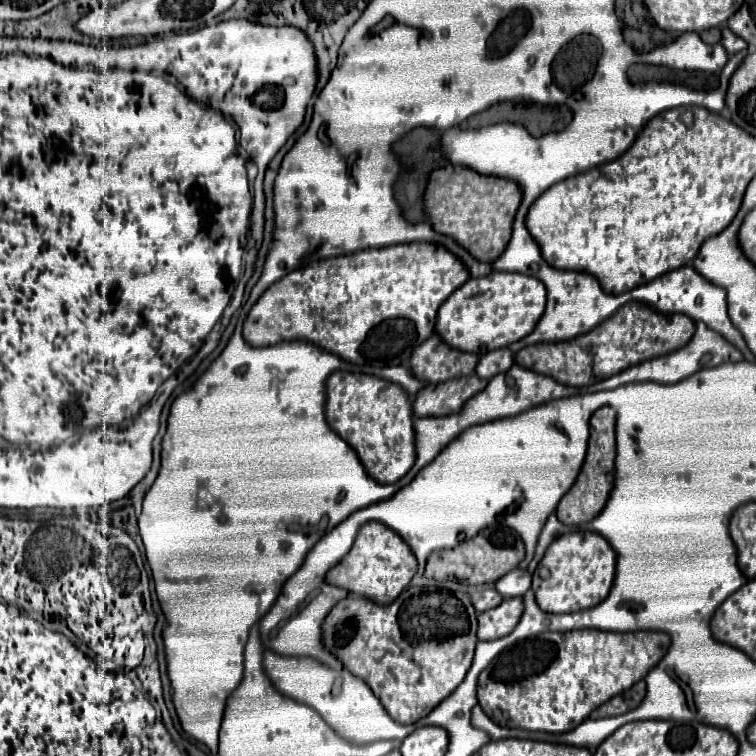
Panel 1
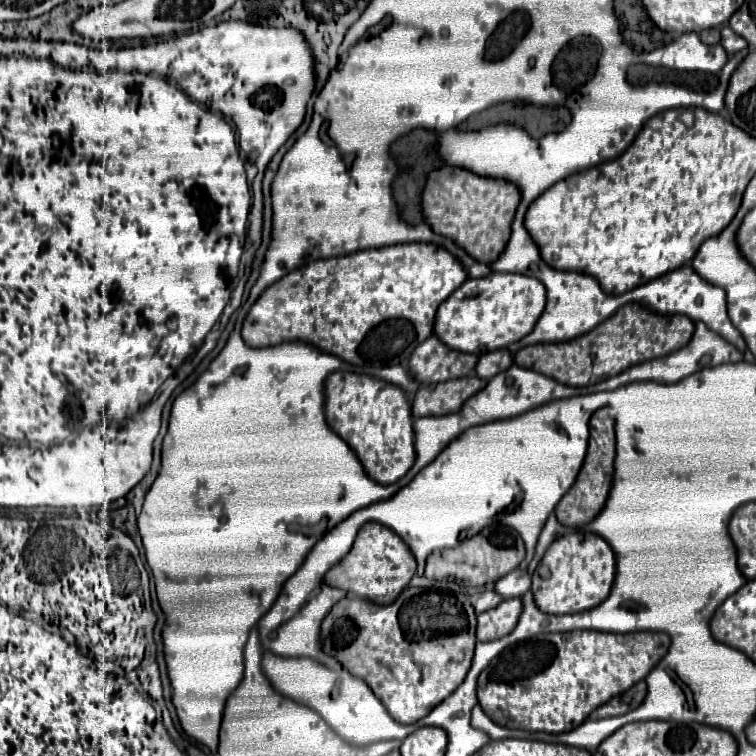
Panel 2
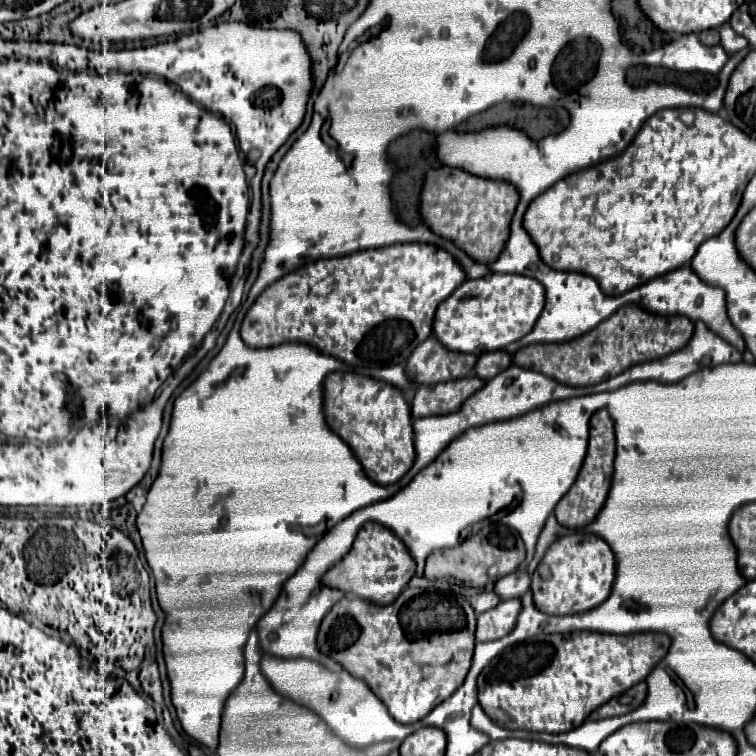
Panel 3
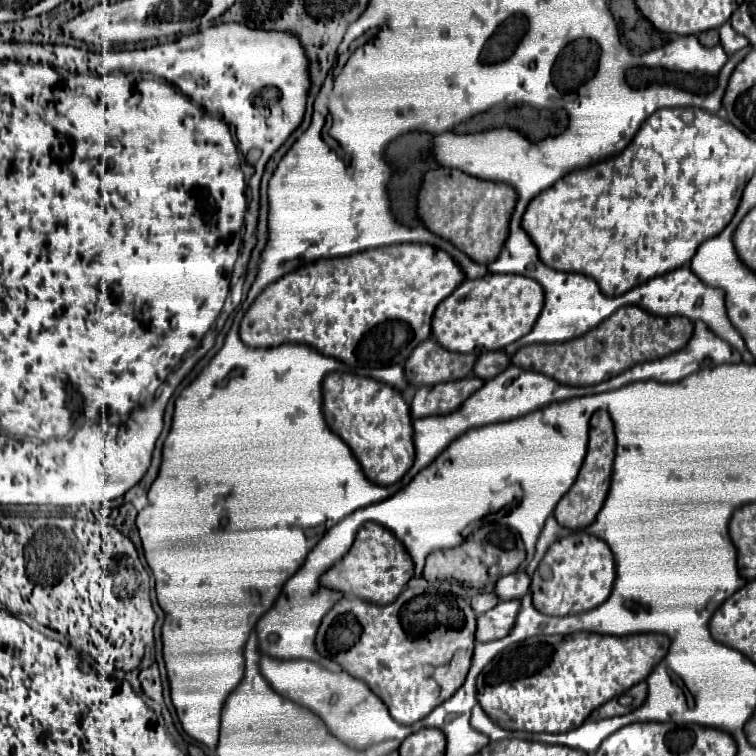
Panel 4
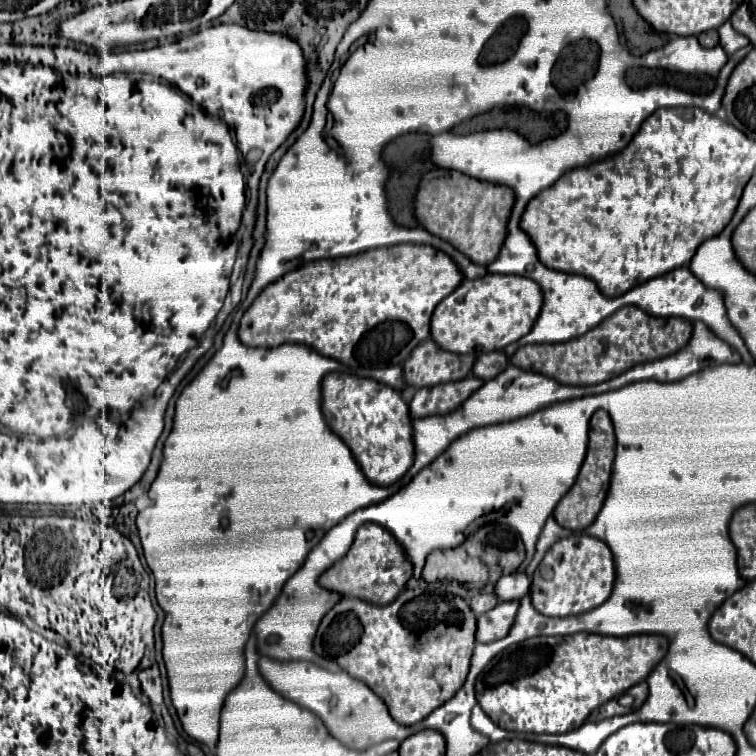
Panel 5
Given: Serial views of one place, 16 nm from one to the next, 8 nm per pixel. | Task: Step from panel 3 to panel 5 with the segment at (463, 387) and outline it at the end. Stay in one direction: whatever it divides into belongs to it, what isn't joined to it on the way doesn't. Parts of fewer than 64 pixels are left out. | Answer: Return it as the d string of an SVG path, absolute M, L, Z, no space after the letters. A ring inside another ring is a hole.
M476 376L456 380L456 384L438 384L436 388L420 388L414 394L410 406L410 418L422 418L430 414L420 414L420 410L432 410L432 414L448 414L456 410L472 392L476 392L484 382Z

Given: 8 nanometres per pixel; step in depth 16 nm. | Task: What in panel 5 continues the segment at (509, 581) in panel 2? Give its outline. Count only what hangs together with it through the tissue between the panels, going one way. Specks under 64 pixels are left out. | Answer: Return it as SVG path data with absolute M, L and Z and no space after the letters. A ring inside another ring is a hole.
M514 572L498 580L494 594L498 596L500 602L506 602L506 600L520 600L522 596L528 594L528 590L530 590L528 576L524 572Z

